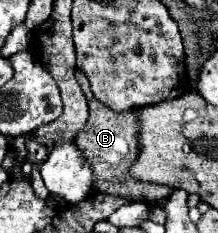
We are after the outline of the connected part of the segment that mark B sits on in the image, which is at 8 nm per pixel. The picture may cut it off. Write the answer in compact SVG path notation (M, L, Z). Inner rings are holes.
M75 70L75 78L81 84L83 94L87 96L89 102L89 120L85 124L85 128L77 134L75 144L79 146L83 158L87 160L87 164L91 164L93 170L93 190L95 192L103 192L103 194L111 194L111 196L119 196L119 198L129 198L131 202L159 202L163 198L167 198L171 194L169 186L159 186L159 184L145 184L139 182L135 178L131 178L129 166L137 156L139 144L137 144L137 118L135 112L113 112L111 108L107 108L105 104L101 104L95 96L91 96L91 88L89 82L85 78L85 74L81 70Z

